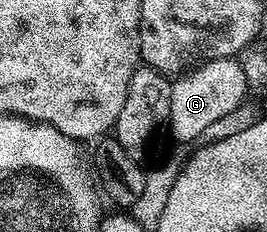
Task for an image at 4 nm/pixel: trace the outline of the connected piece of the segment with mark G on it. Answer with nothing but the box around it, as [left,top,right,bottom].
[168,57,249,143]

